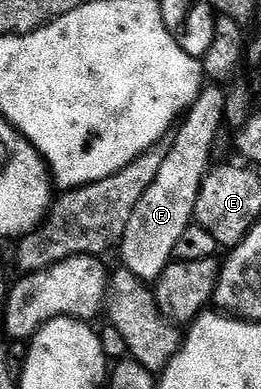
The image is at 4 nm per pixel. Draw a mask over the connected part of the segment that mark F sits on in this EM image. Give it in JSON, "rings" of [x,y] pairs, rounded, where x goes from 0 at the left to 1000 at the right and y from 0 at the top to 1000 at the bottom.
{"rings":[[[762,247],[678,332],[682,352],[670,355],[667,373],[648,373],[613,427],[613,447],[598,447],[582,478],[552,488],[536,519],[521,519],[521,540],[506,540],[506,560],[490,560],[490,581],[460,620],[467,679],[487,689],[471,692],[533,725],[602,722],[636,681],[655,676],[705,591],[743,566],[774,465],[789,460],[808,429],[805,401],[812,404],[820,365],[843,339],[820,326],[820,308],[843,308],[835,247]]]}

